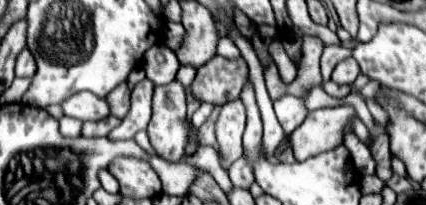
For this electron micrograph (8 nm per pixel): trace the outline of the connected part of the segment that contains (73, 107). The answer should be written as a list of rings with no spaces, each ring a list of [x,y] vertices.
[[[77,92],[61,102],[63,114],[77,120],[103,120],[109,116],[109,108],[105,98],[99,98],[91,92]]]

